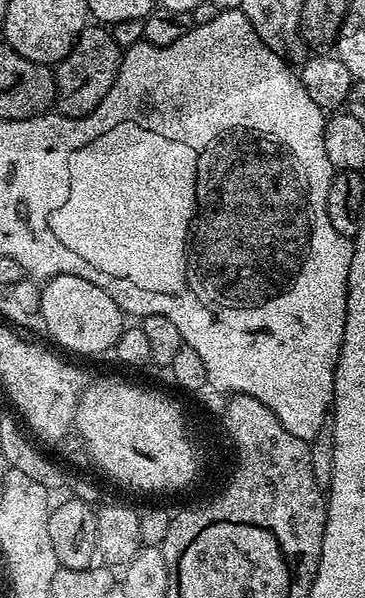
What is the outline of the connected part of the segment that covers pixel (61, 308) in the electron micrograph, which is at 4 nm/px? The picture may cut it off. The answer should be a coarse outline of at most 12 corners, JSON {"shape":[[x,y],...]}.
{"shape":[[76,275],[42,284],[38,314],[79,355],[110,352],[125,313]]}

